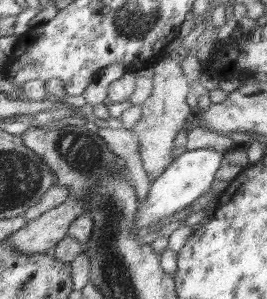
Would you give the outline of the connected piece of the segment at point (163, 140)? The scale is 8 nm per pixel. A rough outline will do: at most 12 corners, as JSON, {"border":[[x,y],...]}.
{"border":[[177,52],[153,68],[131,130],[150,182],[172,163],[194,109]]}

